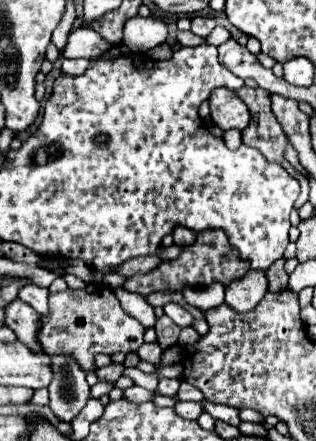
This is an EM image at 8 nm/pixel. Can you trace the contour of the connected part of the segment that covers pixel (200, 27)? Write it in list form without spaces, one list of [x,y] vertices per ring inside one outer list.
[[[193,17],[191,19],[191,31],[195,33],[195,35],[199,35],[199,37],[207,37],[211,31],[213,31],[213,27],[215,27],[217,23],[215,23],[215,19],[211,19],[211,17]]]

